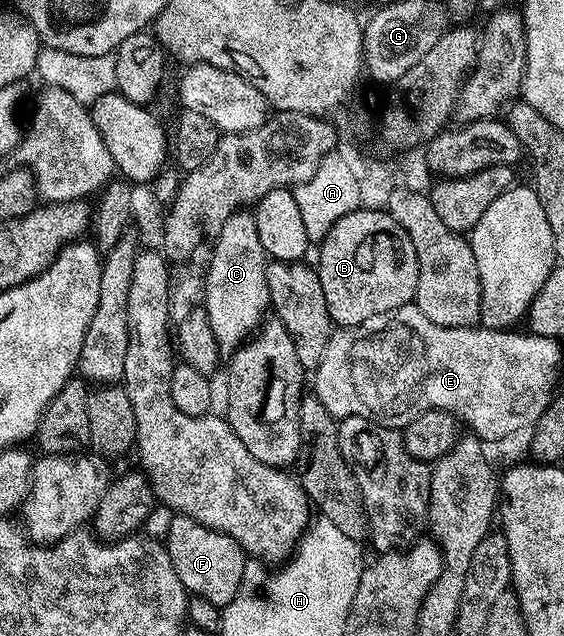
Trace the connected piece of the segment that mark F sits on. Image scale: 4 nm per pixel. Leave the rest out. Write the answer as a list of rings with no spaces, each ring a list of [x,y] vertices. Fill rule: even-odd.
[[[174,514],[166,526],[164,545],[171,558],[172,568],[187,595],[209,600],[219,608],[226,606],[240,592],[248,555],[232,536],[216,532],[183,514]]]

